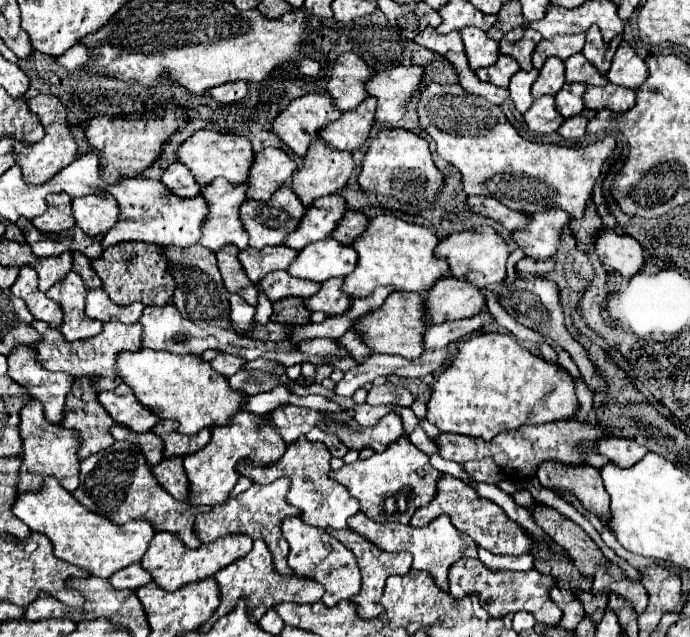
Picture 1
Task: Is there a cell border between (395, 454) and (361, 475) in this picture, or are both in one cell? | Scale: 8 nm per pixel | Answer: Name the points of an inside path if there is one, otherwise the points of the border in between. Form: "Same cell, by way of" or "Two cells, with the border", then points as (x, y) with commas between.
Same cell, by way of (370, 469)

